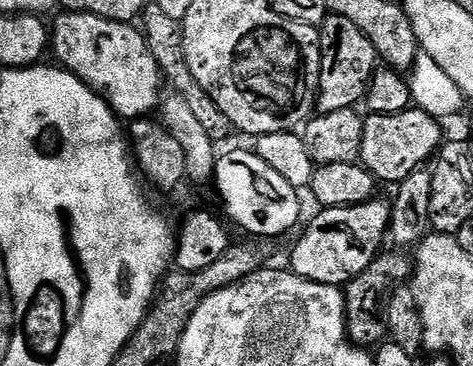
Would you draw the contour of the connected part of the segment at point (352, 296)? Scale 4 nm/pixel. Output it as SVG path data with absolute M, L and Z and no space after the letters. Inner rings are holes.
M390 249L390 252L388 251L379 254L378 258L372 261L372 265L368 265L368 269L364 269L364 273L357 275L351 283L345 284L346 338L355 347L374 349L387 338L387 300L389 300L392 294L392 288L395 286L396 281L406 281L411 278L411 256L406 253L399 253L394 249Z

